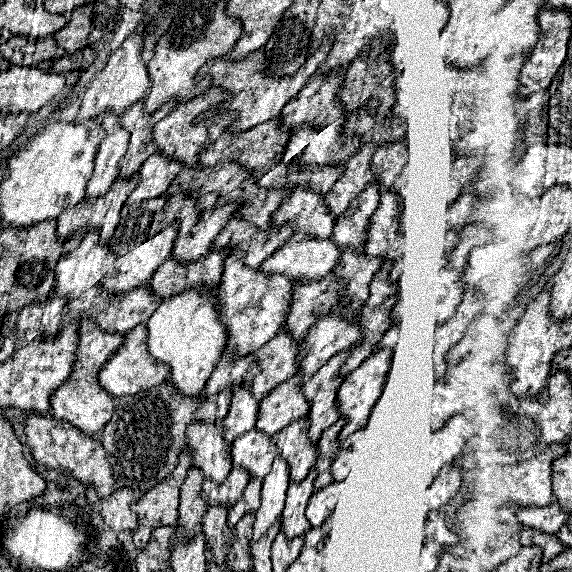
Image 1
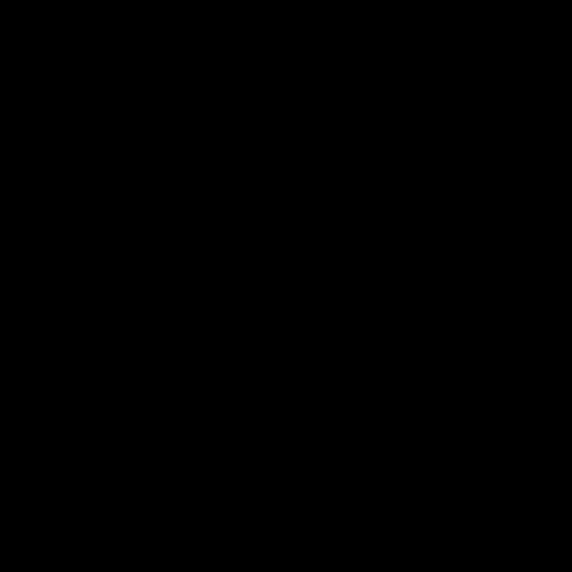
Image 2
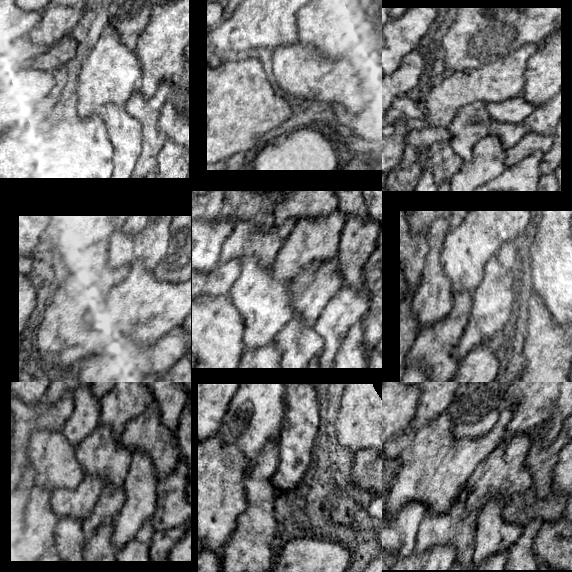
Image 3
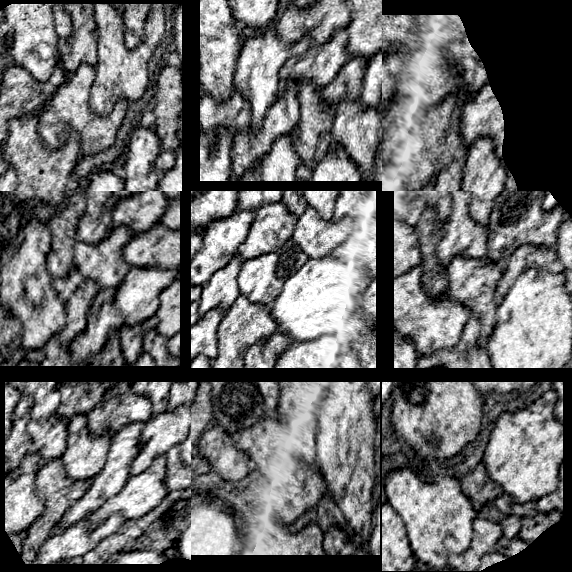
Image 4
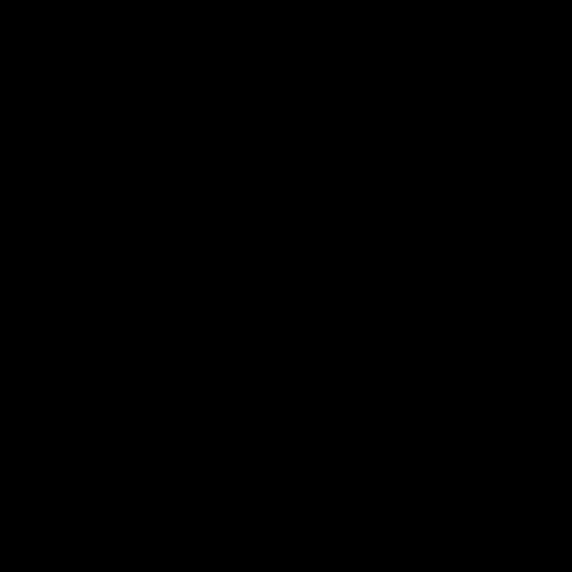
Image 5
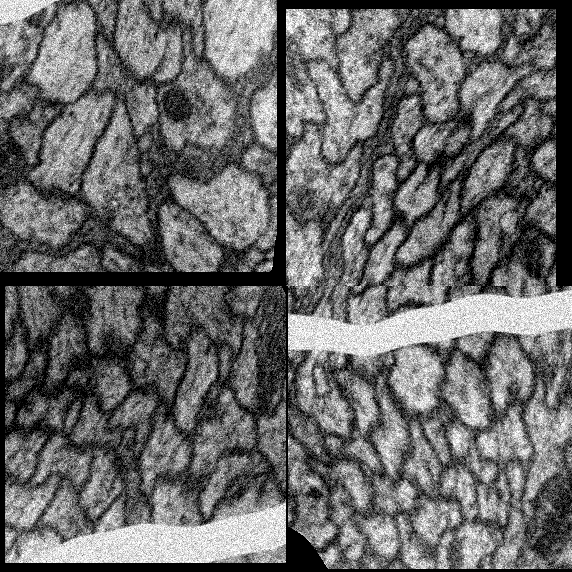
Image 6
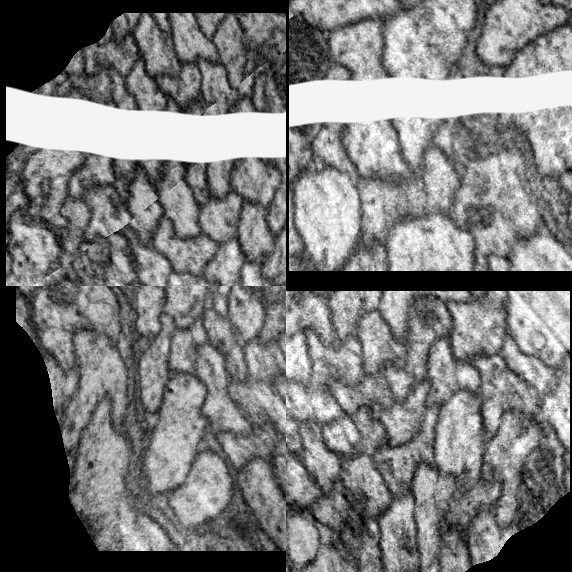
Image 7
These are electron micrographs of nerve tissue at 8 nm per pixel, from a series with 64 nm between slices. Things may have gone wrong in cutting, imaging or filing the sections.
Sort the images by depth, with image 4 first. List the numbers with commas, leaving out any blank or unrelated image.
4, 6, 7, 1, 3

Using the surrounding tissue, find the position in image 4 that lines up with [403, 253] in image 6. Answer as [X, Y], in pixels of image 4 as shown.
[159, 226]

